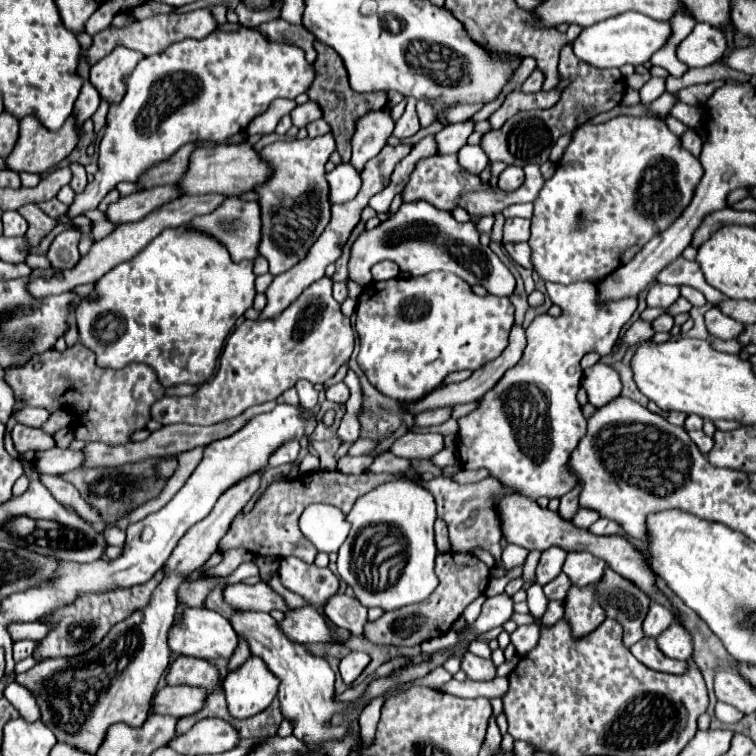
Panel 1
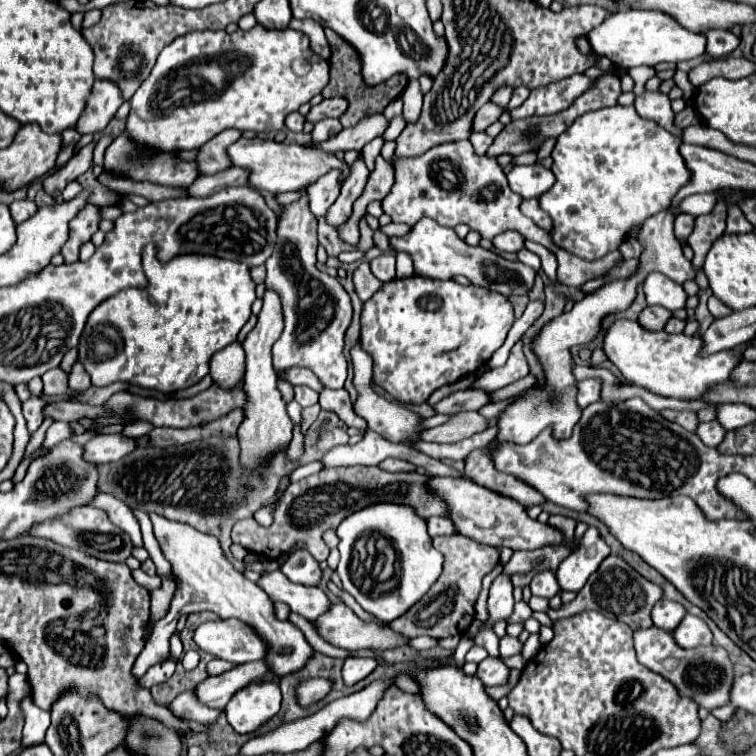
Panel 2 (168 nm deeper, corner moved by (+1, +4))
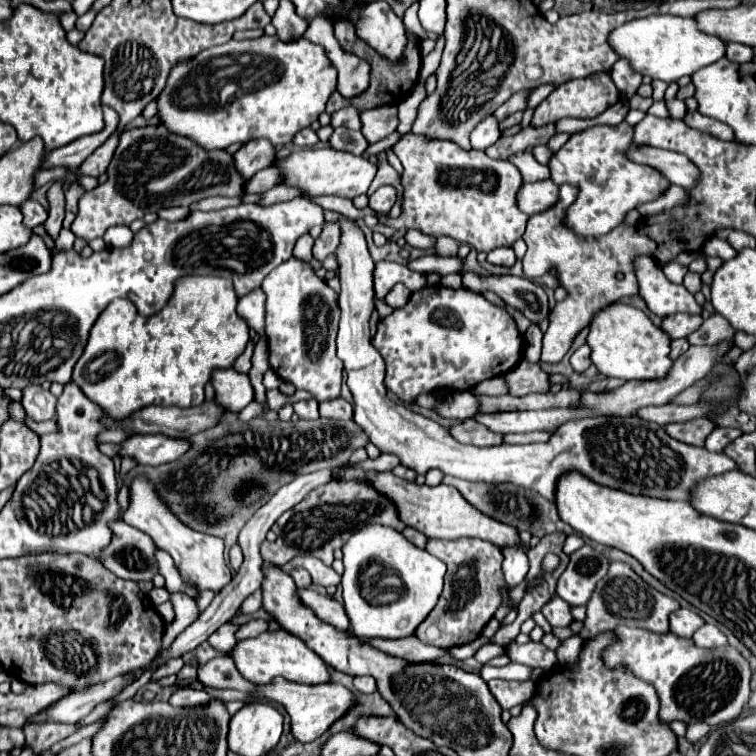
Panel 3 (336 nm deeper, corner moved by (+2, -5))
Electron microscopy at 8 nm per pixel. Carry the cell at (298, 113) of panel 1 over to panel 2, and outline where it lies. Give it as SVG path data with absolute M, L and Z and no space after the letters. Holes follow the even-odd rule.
M343 98L323 100L321 104L317 104L317 106L311 108L307 120L315 124L315 122L319 122L323 118L339 118L339 116L343 116L345 110L347 110L347 100L343 100Z

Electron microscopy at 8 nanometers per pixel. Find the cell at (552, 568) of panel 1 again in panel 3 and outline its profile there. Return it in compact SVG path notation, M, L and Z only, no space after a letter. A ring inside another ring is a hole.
M554 595L544 607L542 607L542 615L548 619L550 625L554 627L568 627L572 621L570 615L570 605L566 605L566 601L562 601L558 595Z

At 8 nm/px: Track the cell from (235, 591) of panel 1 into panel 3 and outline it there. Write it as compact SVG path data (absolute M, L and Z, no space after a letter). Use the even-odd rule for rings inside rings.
M298 589L298 599L300 599L300 603L304 607L312 609L314 615L320 621L324 621L324 623L328 623L328 625L332 625L332 627L336 627L340 631L346 631L350 627L348 617L346 617L346 613L342 609L342 603L334 601L332 597L328 597L328 595L324 597L324 595L320 595L320 593L312 591L312 589Z

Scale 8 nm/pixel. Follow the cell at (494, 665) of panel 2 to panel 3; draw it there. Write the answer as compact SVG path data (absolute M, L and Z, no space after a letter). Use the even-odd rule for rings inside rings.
M492 679L488 681L488 687L502 709L510 709L514 705L522 705L528 701L534 693L534 681L504 681L504 679Z

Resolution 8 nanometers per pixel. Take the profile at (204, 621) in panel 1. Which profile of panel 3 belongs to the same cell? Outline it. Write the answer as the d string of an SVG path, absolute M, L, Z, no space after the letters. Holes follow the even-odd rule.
M278 629L278 631L266 631L258 637L250 637L250 639L242 639L238 641L232 651L230 657L236 663L236 669L240 671L240 675L252 683L270 683L274 677L284 677L288 681L296 681L296 683L308 683L308 685L316 685L316 683L328 683L328 669L326 663L314 653L310 651L302 639L298 639L296 635L288 633L286 629Z

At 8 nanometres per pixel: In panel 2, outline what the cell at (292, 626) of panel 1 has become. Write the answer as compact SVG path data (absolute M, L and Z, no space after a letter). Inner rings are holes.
M343 602L333 604L329 612L325 612L323 616L319 616L319 620L315 620L315 624L319 626L317 628L319 636L323 636L333 646L345 650L361 650L361 648L389 650L409 644L409 638L393 632L389 624L363 622Z

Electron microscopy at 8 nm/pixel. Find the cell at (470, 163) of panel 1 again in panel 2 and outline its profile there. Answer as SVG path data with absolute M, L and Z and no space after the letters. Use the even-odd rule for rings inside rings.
M473 132L469 140L471 140L471 144L473 144L473 148L475 148L477 154L485 154L487 148L491 146L491 142L493 142L493 138L487 136L485 132Z

